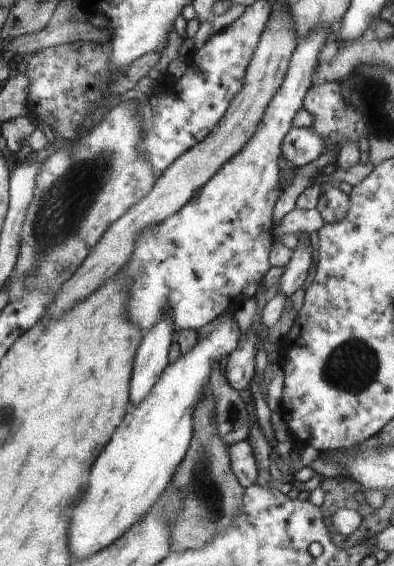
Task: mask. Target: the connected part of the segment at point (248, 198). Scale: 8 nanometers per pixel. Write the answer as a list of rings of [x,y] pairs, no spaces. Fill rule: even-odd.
[[[321,28],[311,32],[311,36],[298,40],[285,82],[267,107],[260,127],[250,142],[229,163],[226,163],[181,211],[175,212],[165,222],[150,227],[138,239],[137,250],[133,252],[134,256],[127,264],[125,272],[127,280],[130,281],[131,318],[145,332],[151,330],[155,324],[159,324],[161,320],[167,320],[167,316],[173,322],[175,333],[179,330],[199,331],[224,314],[231,304],[243,304],[245,300],[257,294],[257,288],[269,270],[269,260],[267,260],[271,252],[269,228],[273,232],[274,226],[271,210],[283,190],[279,188],[277,160],[282,151],[283,139],[294,126],[295,115],[304,108],[306,95],[315,83],[318,58],[327,42],[329,32],[331,32],[330,28]]]

